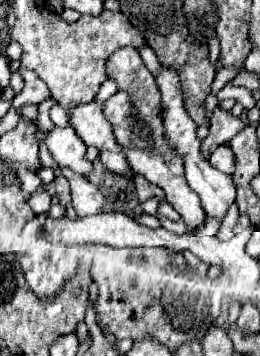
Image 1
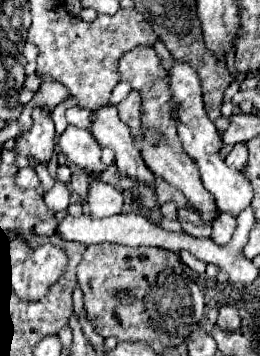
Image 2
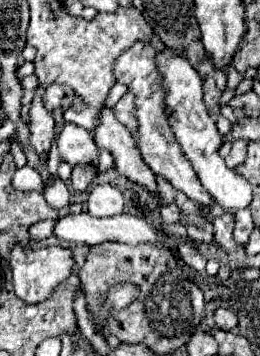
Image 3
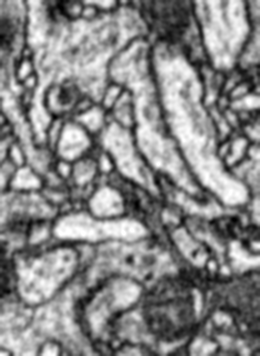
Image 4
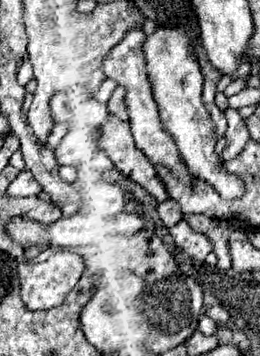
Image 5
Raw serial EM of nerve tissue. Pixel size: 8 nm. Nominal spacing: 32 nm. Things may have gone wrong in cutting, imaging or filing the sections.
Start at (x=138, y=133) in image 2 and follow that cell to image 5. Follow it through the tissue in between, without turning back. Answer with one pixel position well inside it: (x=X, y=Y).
(x=117, y=104)

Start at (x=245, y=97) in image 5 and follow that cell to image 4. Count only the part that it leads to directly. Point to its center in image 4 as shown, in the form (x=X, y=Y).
(x=252, y=102)

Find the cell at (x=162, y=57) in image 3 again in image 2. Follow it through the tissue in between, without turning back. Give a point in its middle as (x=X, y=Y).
(x=233, y=192)

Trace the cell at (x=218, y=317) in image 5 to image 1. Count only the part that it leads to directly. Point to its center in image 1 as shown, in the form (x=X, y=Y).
(x=250, y=321)

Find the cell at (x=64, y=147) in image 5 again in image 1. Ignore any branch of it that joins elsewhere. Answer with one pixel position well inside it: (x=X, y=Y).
(x=69, y=149)

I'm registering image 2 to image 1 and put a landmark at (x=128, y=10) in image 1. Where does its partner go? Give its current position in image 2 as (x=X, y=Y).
(x=145, y=11)

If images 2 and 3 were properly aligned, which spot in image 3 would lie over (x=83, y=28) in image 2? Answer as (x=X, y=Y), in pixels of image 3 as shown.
(x=83, y=28)

